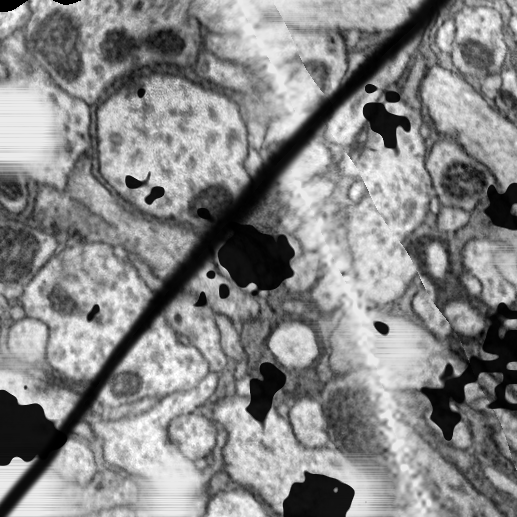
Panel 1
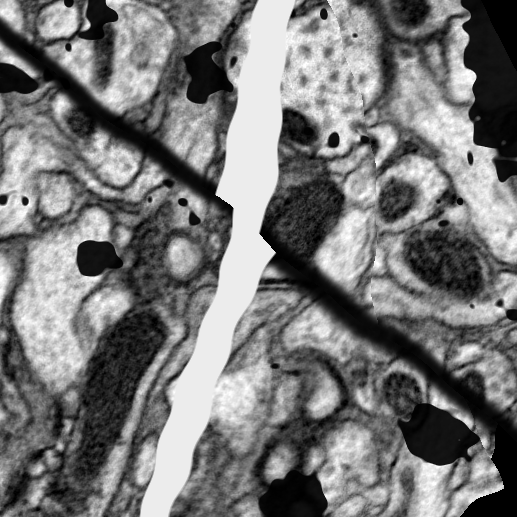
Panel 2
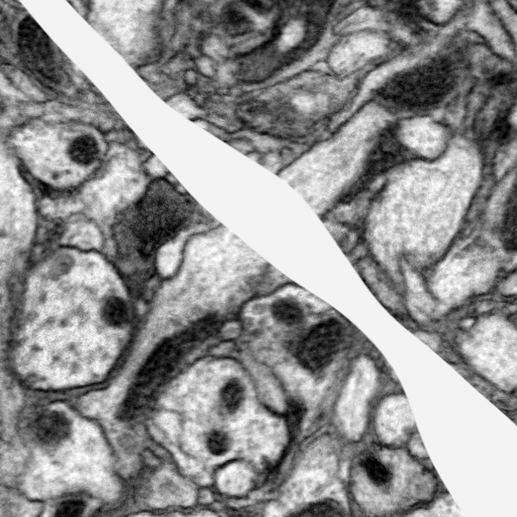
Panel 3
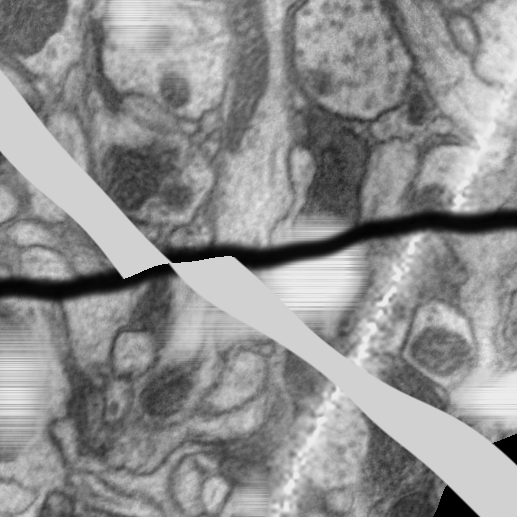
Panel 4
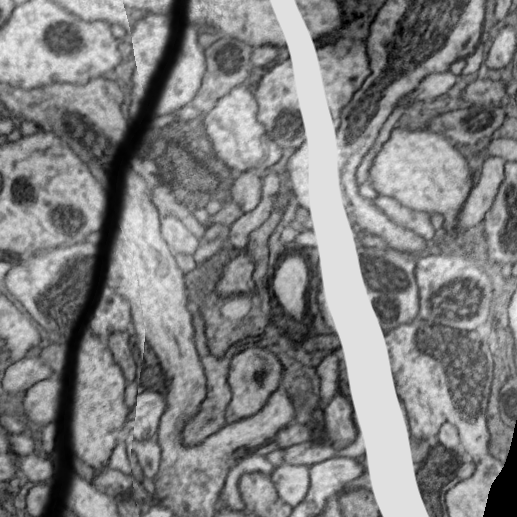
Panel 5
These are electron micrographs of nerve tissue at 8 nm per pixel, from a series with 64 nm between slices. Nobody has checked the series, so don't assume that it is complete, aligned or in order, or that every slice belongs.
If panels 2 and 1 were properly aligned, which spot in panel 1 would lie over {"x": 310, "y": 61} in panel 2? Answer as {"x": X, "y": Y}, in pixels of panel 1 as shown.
{"x": 149, "y": 156}

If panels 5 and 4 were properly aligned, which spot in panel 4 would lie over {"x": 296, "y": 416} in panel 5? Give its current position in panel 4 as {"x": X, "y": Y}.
{"x": 253, "y": 432}

